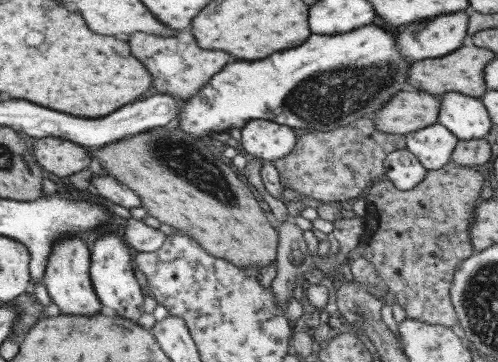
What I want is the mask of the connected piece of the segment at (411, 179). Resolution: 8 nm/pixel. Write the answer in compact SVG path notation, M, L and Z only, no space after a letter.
M408 149L391 152L384 161L388 180L400 190L412 190L427 175L427 168Z

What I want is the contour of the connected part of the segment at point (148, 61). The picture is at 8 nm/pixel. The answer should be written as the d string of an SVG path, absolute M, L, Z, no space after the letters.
M140 32L132 38L132 48L136 50L136 56L152 70L152 74L156 78L155 87L160 93L190 101L201 90L205 90L208 83L212 82L212 78L216 74L220 74L236 58L222 50L202 48L192 32L180 32L180 36L178 34L175 36L176 38L162 38L162 36Z

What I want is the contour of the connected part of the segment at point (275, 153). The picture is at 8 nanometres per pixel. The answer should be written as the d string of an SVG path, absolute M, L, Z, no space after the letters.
M253 121L242 129L245 151L264 159L279 161L292 154L299 145L294 128L278 122Z

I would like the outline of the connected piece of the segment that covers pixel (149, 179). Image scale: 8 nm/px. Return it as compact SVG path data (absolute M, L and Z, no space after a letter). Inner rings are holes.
M167 125L136 134L128 140L88 149L110 175L131 186L143 198L143 207L152 216L197 238L212 255L242 268L262 268L279 262L281 232L272 226L266 212L262 212L258 198L250 186L240 180L238 172L212 154L208 138L198 138L176 125Z

